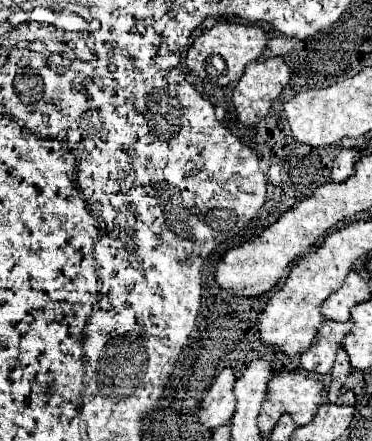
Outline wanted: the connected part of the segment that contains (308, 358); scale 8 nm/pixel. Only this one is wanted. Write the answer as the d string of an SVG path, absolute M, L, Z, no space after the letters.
M327 320L319 326L319 332L315 336L315 342L307 352L301 354L301 368L315 372L315 374L329 374L335 362L335 352L341 344L341 340L351 330L351 322L333 322Z

